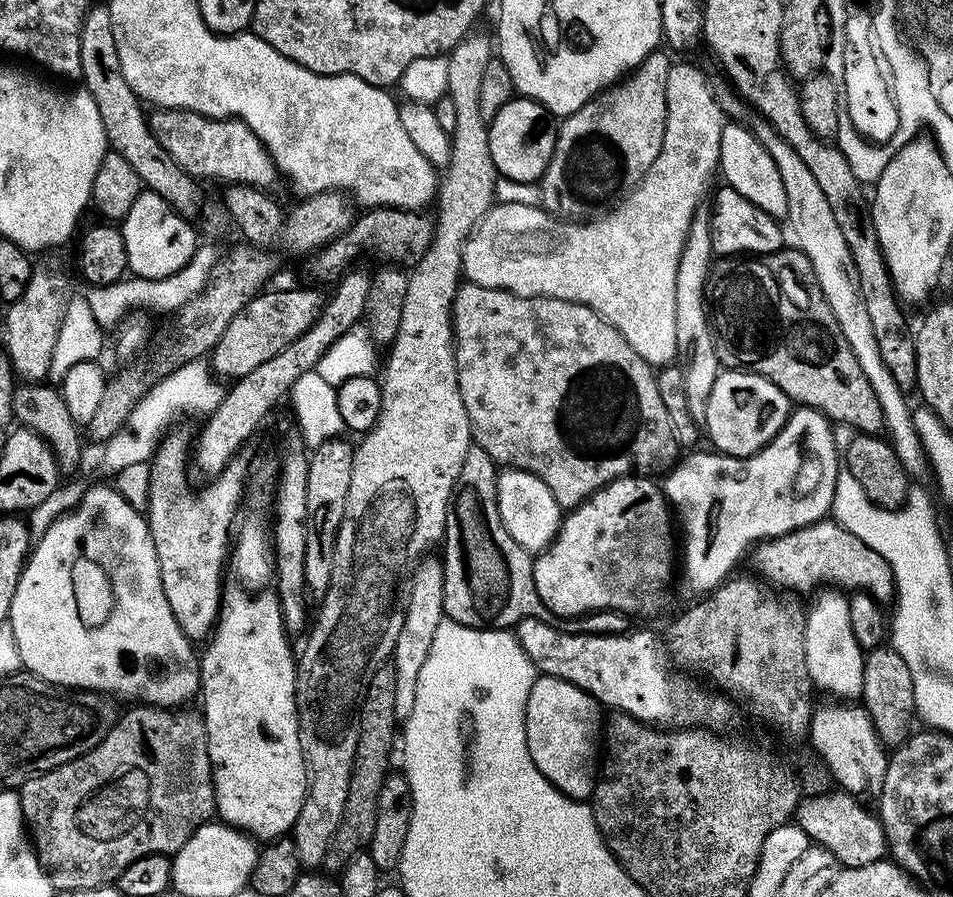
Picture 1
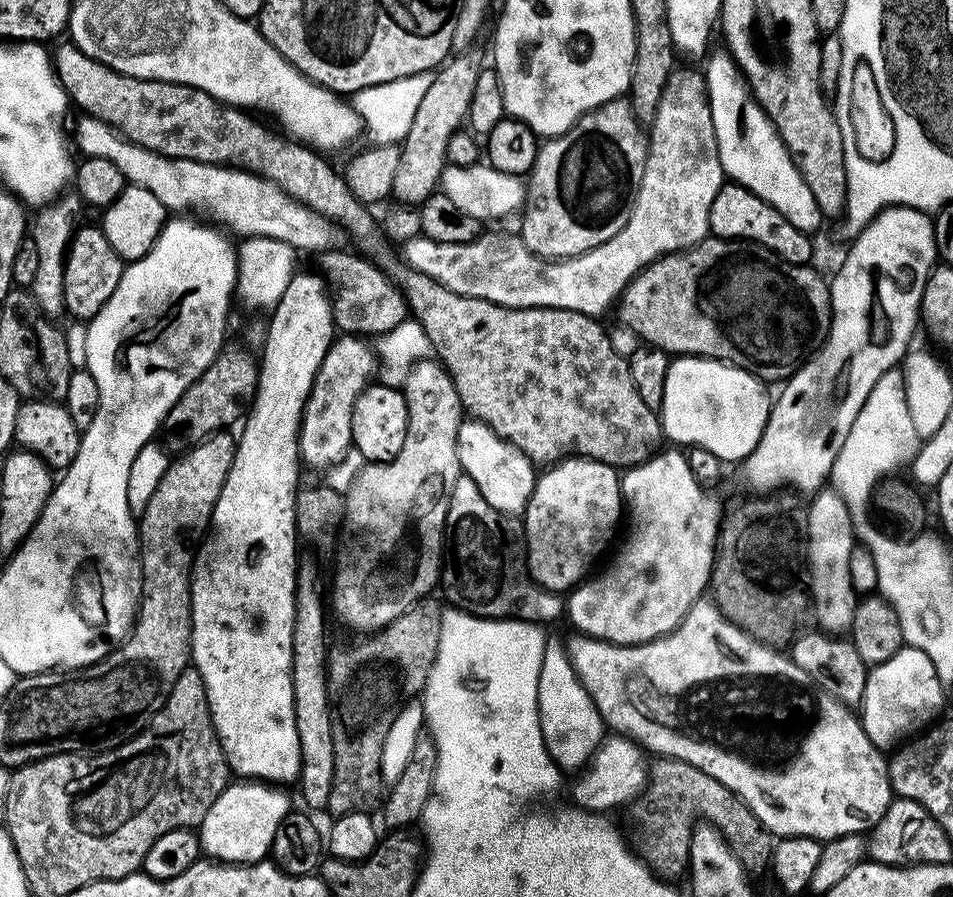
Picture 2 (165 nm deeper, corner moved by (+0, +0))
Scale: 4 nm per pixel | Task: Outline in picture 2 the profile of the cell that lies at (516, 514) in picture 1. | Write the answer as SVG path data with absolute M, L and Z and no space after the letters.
M465 419L458 430L456 449L463 475L474 478L482 498L494 506L494 510L509 514L523 513L530 494L536 485L537 469L513 444L498 438L481 420Z

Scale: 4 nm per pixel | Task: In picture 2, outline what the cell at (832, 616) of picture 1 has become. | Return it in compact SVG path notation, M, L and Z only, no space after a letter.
M821 490L811 497L808 513L808 571L814 620L828 634L844 634L854 622L858 597L850 582L850 550L854 546L852 516L835 490Z

